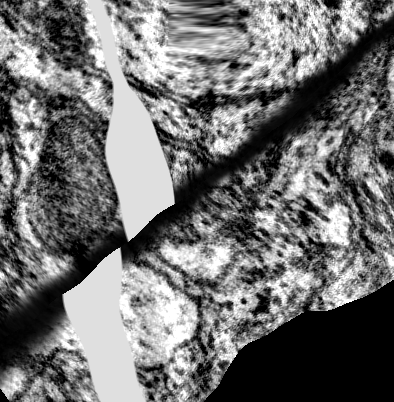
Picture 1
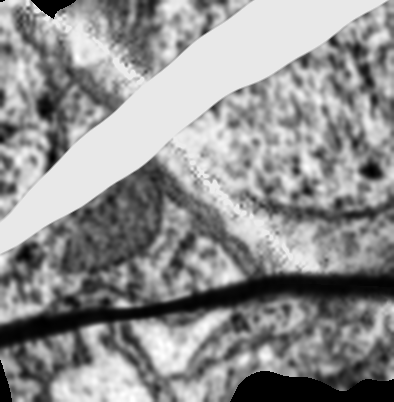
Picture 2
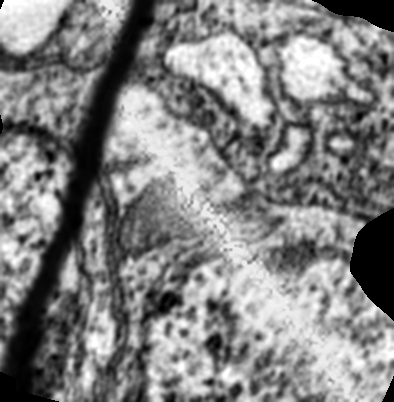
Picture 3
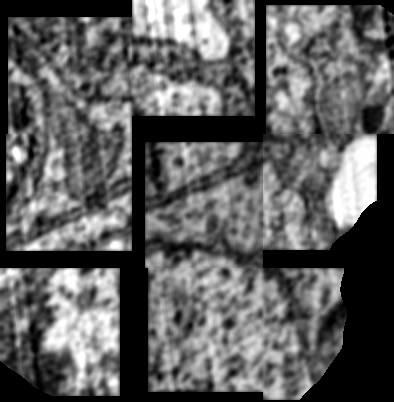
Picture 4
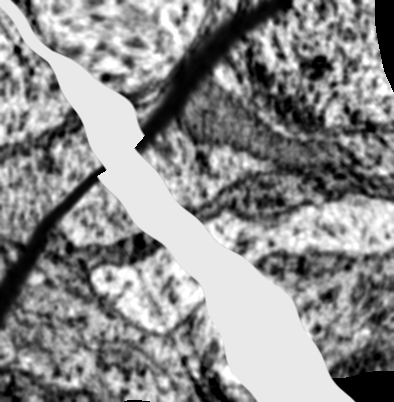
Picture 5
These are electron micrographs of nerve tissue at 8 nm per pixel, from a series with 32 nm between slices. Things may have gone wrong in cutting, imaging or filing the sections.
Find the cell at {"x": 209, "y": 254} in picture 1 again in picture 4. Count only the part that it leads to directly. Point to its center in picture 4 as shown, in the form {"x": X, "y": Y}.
{"x": 178, "y": 8}

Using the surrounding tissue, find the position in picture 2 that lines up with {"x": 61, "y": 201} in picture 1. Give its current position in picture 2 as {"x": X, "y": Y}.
{"x": 106, "y": 234}

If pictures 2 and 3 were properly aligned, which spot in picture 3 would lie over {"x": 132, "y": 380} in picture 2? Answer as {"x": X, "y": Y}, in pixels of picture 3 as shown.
{"x": 286, "y": 71}

